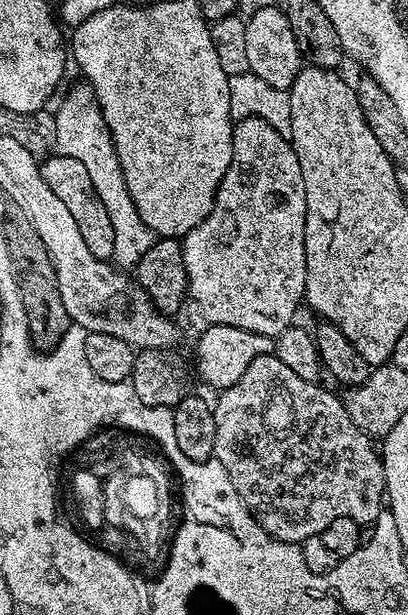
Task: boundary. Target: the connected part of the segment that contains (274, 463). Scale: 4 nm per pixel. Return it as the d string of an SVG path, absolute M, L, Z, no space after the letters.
M274 354L270 356L261 356L255 358L253 362L244 371L243 376L239 378L234 385L227 386L225 389L216 393L217 400L213 404L213 413L215 414L215 446L213 447L213 456L227 470L235 490L239 494L241 501L248 506L249 512L257 520L257 525L269 536L275 537L288 544L300 545L307 538L320 536L335 518L351 518L356 524L372 524L379 518L383 511L383 505L386 503L385 494L385 471L381 465L381 457L374 441L355 422L351 422L351 414L347 414L344 399L327 389L321 388L318 382L307 382L307 378L299 378L288 366L279 362L279 358Z

